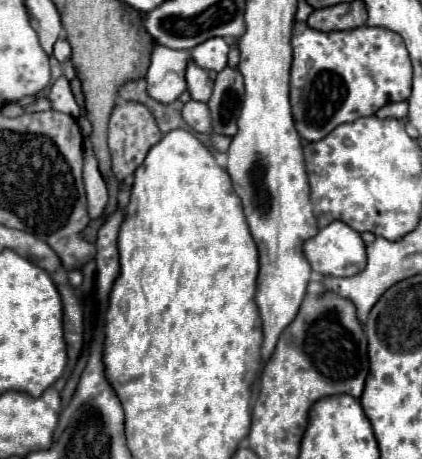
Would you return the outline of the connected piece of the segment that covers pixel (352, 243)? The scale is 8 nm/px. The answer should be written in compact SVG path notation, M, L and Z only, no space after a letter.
M334 220L306 240L304 256L324 276L354 276L366 266L366 246L356 230Z

